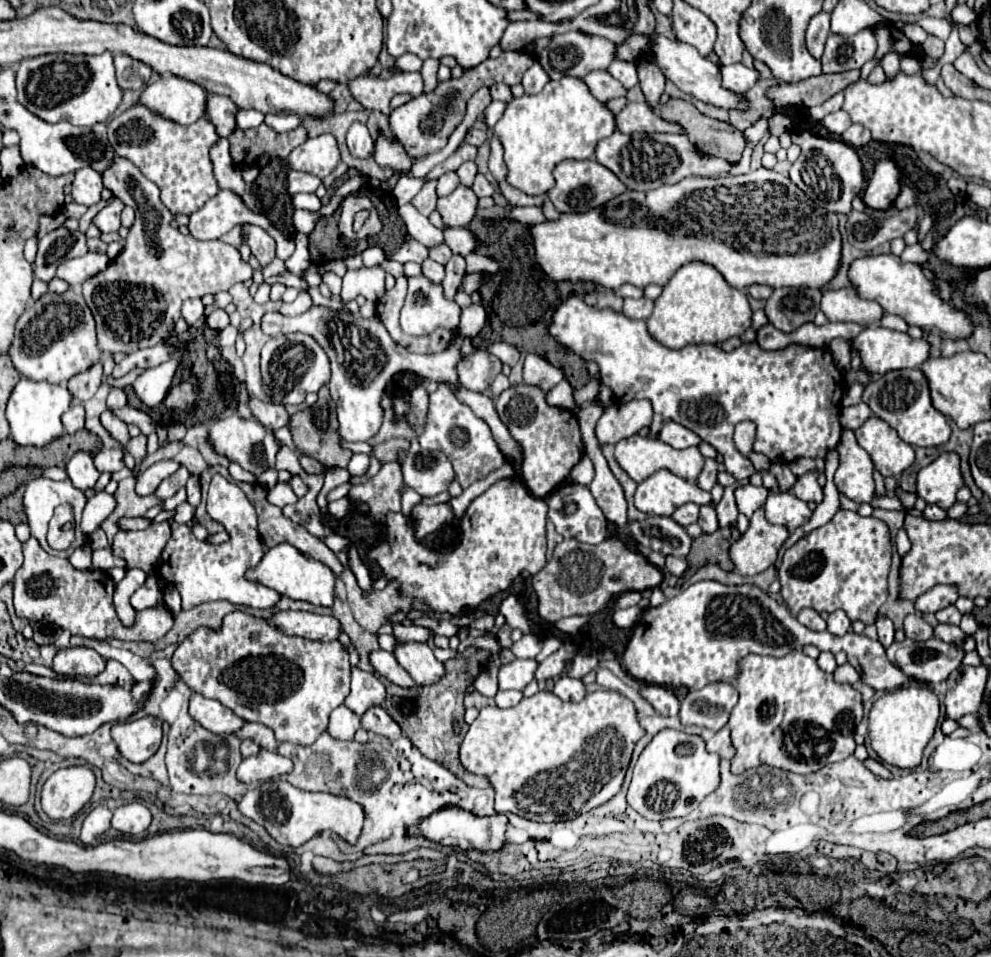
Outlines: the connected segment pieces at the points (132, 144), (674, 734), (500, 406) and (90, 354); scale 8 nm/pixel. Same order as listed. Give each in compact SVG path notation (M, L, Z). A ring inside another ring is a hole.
M134 105L108 121L108 139L116 155L130 159L146 179L160 187L160 199L174 217L192 215L214 197L214 191L218 191L208 155L218 135L214 125L206 119L198 119L192 125L178 125Z
M662 729L642 751L634 765L632 783L628 789L628 805L650 821L670 817L686 817L706 795L720 785L720 757L706 751L700 735L688 735L676 729Z
M524 383L512 385L496 399L496 411L502 423L510 429L510 435L518 441L522 449L522 479L524 485L536 495L546 497L558 485L562 485L572 471L572 467L582 459L584 445L578 429L578 419L574 413L562 407L548 405L544 399L544 391L538 387L528 387ZM524 405L534 405L532 419L524 423Z
M68 289L62 295L44 293L38 301L28 305L28 309L18 319L10 357L18 373L26 379L46 379L50 383L66 383L70 377L84 373L90 369L90 365L98 363L102 351L98 349L96 323L80 289Z

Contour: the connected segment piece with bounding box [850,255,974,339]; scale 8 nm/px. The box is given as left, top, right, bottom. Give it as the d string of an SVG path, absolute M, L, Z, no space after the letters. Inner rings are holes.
M870 255L852 263L850 279L860 297L878 301L886 313L894 313L908 325L916 325L926 333L934 333L944 339L968 339L974 331L968 313L956 309L950 301L944 301L916 263L902 263L896 255Z

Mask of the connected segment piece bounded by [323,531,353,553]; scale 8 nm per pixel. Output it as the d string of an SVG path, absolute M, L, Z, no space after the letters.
M331 531L323 539L324 543L335 553L346 552L350 545L353 545L352 541L346 537L340 536L335 532Z

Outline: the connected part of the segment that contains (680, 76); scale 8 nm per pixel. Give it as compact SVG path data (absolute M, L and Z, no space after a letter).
M632 33L630 37L626 37L624 43L616 45L616 59L622 61L630 61L632 65L638 65L642 59L646 57L656 59L656 65L660 67L660 71L666 75L666 79L670 79L678 89L682 89L684 93L692 93L696 99L712 103L716 107L722 109L734 109L734 107L746 107L746 103L742 101L740 95L722 89L720 85L720 67L714 65L710 59L702 57L692 45L686 45L682 41L670 41L664 35L652 33L652 35L642 35L642 33Z

